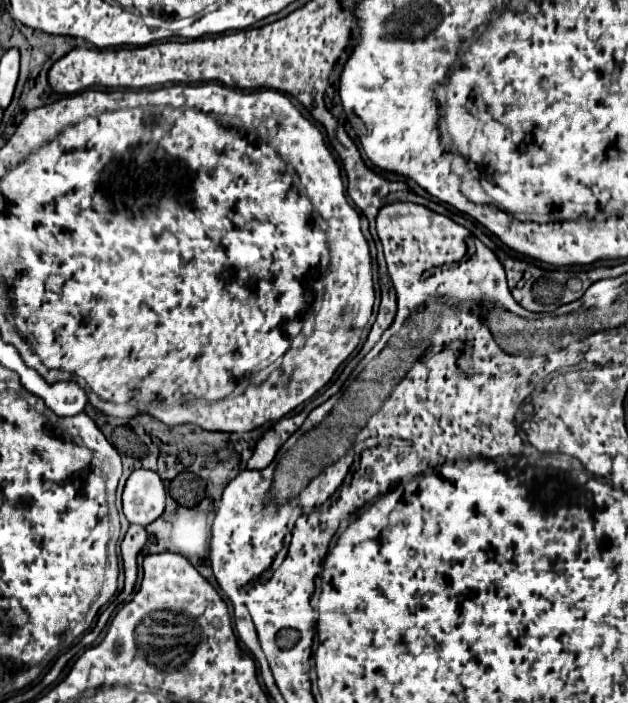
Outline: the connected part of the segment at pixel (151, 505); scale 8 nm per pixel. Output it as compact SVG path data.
M134 470L126 480L122 494L122 510L130 524L148 526L164 512L166 490L154 470Z

